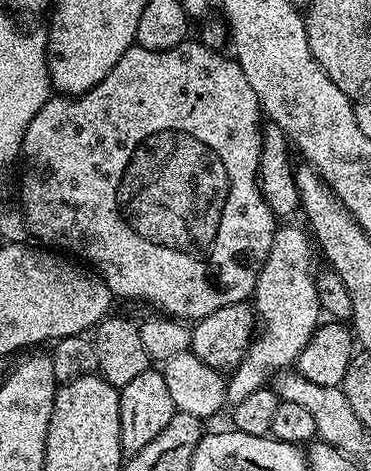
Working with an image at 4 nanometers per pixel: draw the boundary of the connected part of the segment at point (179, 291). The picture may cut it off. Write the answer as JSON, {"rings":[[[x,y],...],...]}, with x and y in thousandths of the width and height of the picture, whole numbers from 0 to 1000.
{"rings":[[[509,81],[458,106],[394,106],[358,98],[329,115],[329,123],[318,123],[318,140],[307,140],[307,149],[296,149],[296,157],[286,157],[286,166],[275,166],[275,174],[264,174],[264,183],[240,195],[191,208],[170,200],[132,208],[113,234],[81,251],[81,268],[70,268],[65,278],[65,367],[54,374],[54,433],[65,439],[59,467],[73,490],[108,507],[100,512],[111,520],[175,537],[208,535],[218,554],[240,552],[226,556],[267,580],[305,631],[391,637],[439,669],[499,684],[555,675],[577,667],[577,658],[598,658],[598,650],[660,643],[687,622],[690,592],[728,539],[749,482],[749,463],[728,437],[717,437],[701,410],[695,367],[712,276],[695,200],[685,200],[674,174],[663,174],[663,157],[652,157],[652,140],[633,123],[601,119],[601,108],[563,102],[536,83],[528,85]]]}

